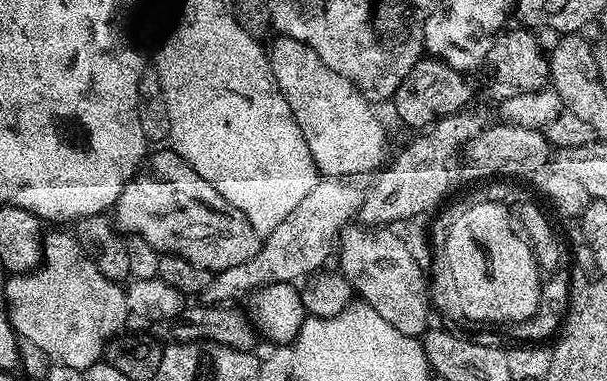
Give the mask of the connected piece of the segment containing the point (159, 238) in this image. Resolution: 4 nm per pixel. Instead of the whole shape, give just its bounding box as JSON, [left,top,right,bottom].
[115,148,263,272]

